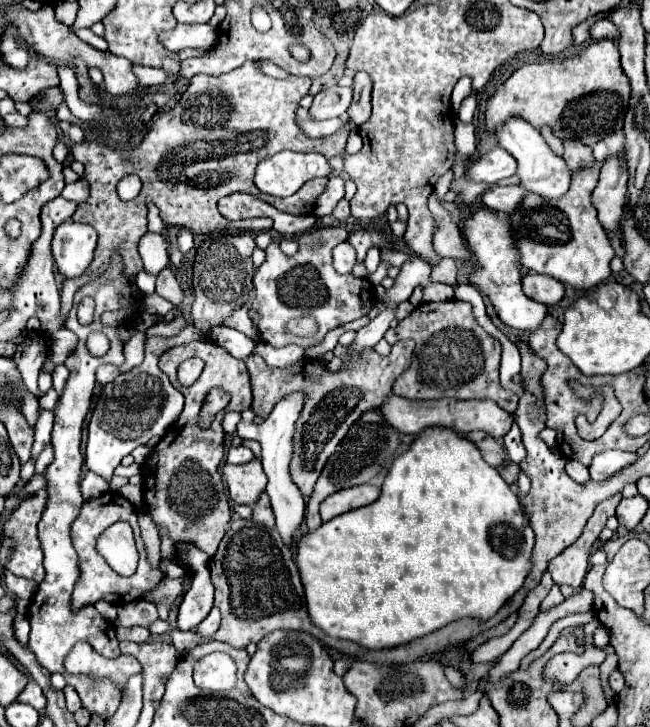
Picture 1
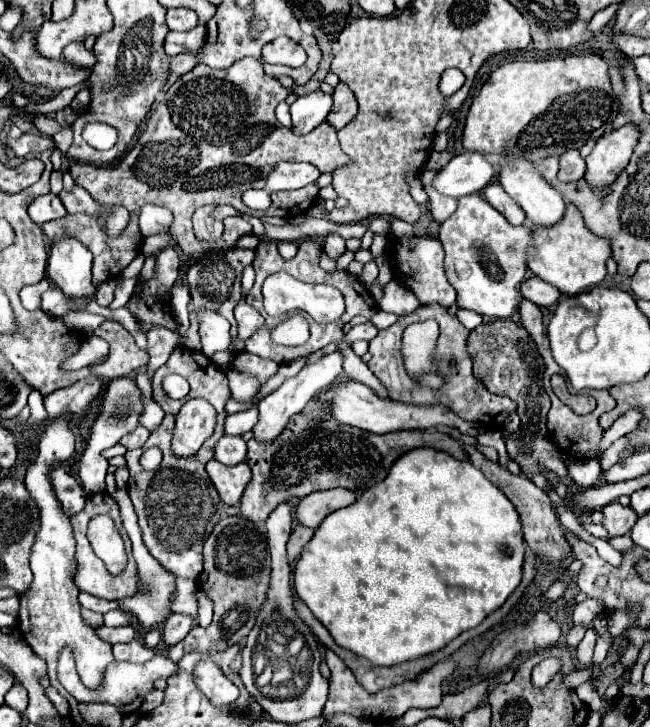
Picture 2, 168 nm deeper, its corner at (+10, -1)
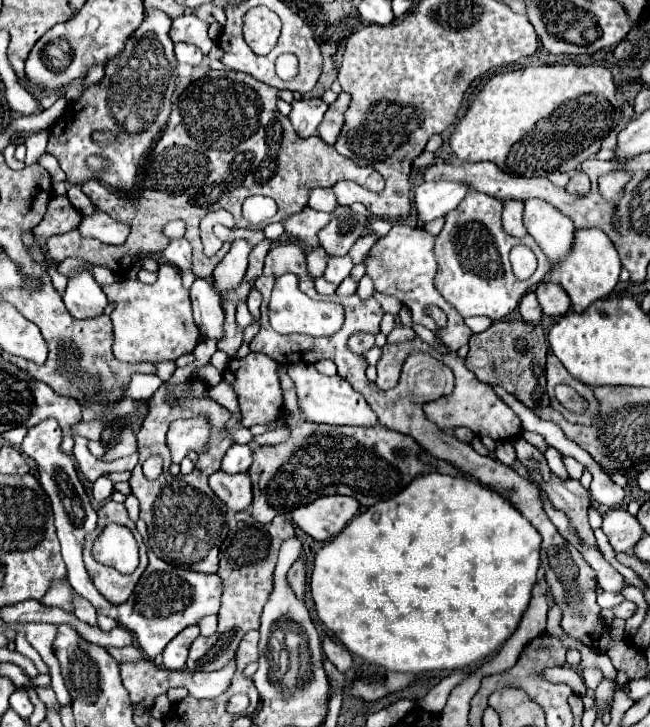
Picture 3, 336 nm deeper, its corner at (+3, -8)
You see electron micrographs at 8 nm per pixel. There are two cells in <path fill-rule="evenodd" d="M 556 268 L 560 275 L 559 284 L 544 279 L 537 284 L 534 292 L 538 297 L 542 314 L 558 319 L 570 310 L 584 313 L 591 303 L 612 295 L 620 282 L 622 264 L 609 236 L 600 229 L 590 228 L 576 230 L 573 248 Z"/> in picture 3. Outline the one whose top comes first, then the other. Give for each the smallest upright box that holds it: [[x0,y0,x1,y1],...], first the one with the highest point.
[[556,228,622,313],[534,279,572,319]]

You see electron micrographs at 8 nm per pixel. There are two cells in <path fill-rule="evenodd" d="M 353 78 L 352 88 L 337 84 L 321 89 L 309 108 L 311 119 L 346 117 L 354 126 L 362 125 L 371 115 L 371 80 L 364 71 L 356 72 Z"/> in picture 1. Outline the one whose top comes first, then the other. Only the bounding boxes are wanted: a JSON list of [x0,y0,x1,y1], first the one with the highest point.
[[346,71,371,126],[309,85,353,121]]

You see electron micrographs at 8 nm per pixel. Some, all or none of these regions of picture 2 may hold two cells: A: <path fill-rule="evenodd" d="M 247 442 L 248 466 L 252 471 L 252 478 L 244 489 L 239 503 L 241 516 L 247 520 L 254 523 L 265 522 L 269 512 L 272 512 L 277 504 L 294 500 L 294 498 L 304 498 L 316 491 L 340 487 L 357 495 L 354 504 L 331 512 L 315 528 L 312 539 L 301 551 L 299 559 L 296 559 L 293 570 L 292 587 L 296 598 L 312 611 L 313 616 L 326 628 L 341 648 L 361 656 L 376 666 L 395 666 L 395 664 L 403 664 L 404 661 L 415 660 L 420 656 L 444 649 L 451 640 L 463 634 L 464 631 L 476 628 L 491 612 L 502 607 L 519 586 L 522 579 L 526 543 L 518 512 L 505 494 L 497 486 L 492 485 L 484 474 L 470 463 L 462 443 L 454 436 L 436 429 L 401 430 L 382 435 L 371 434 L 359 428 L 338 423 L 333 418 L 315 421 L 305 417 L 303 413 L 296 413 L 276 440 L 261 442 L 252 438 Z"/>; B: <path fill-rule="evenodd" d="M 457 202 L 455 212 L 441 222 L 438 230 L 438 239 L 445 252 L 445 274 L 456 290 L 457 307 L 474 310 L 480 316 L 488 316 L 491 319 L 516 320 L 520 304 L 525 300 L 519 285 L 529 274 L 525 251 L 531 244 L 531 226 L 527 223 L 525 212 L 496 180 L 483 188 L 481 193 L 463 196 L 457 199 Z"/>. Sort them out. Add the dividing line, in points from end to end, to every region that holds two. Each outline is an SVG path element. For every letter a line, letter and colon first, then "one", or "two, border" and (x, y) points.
A: two, border (468, 460), (459, 459), (429, 446), (413, 447), (391, 465), (380, 481), (357, 497)
B: two, border (481, 192), (482, 196), (510, 223), (527, 223)

